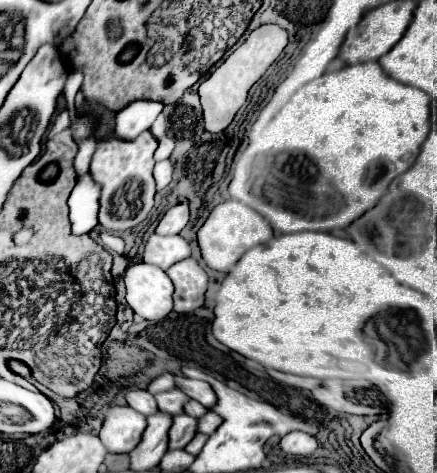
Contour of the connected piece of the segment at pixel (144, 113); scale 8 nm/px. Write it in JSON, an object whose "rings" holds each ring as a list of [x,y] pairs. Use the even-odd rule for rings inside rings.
{"rings":[[[136,100],[128,104],[116,114],[114,134],[122,140],[132,140],[140,136],[140,132],[150,130],[152,122],[162,112],[162,108],[164,106],[160,102],[150,102],[150,100]]]}

